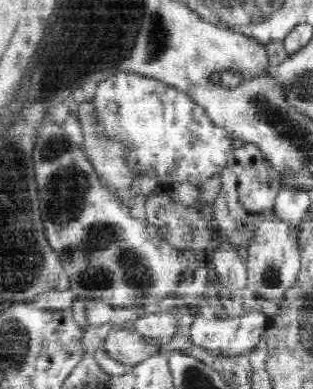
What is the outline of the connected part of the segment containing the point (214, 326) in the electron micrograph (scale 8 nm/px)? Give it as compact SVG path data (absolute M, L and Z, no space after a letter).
M249 312L237 318L205 318L197 316L191 324L191 340L215 357L247 355L265 332L267 316Z

